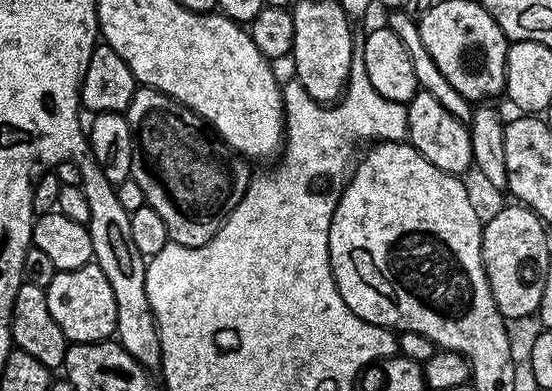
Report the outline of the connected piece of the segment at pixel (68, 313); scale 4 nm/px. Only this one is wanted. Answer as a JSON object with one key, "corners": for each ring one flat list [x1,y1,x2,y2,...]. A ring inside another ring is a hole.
{"corners":[[89,264,73,270,57,270,54,280,50,280,47,289,46,304,50,304,50,316,54,316,58,328,68,337,69,343,103,342,111,339,116,333,116,308,114,291,106,273,97,264]]}

